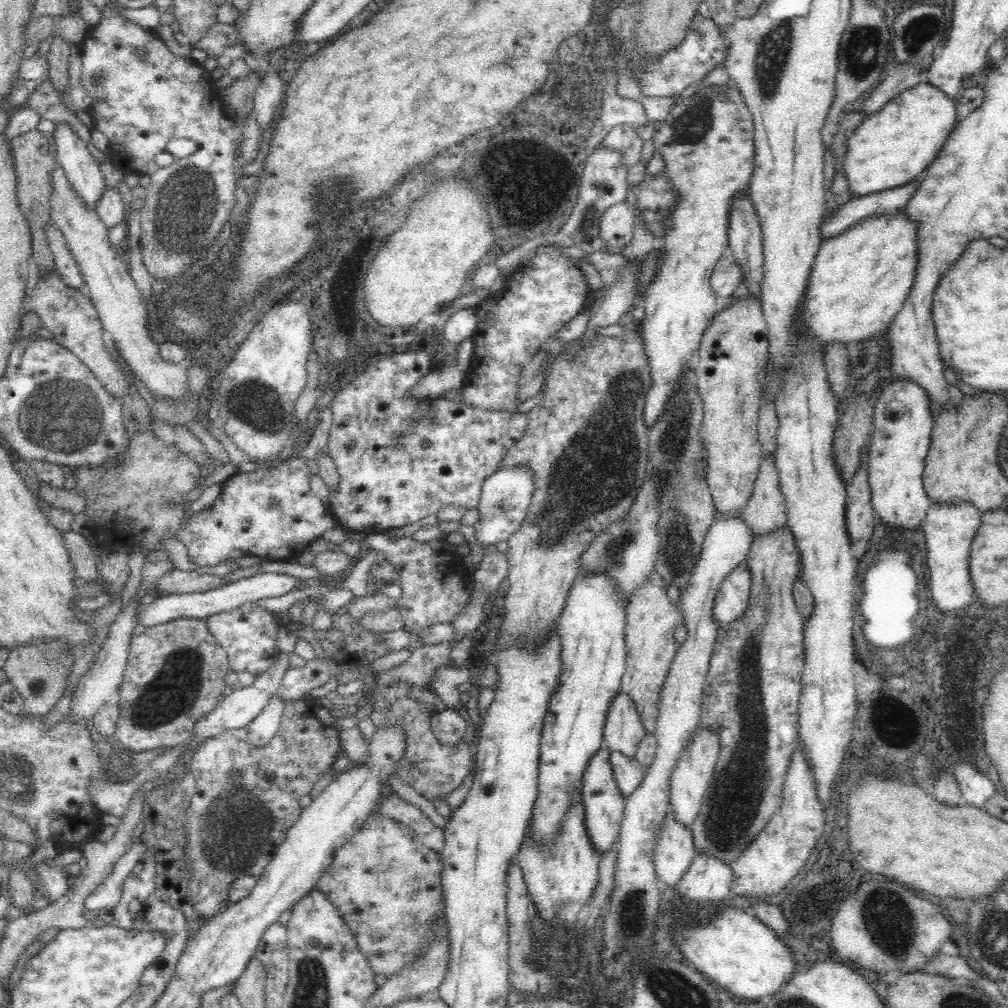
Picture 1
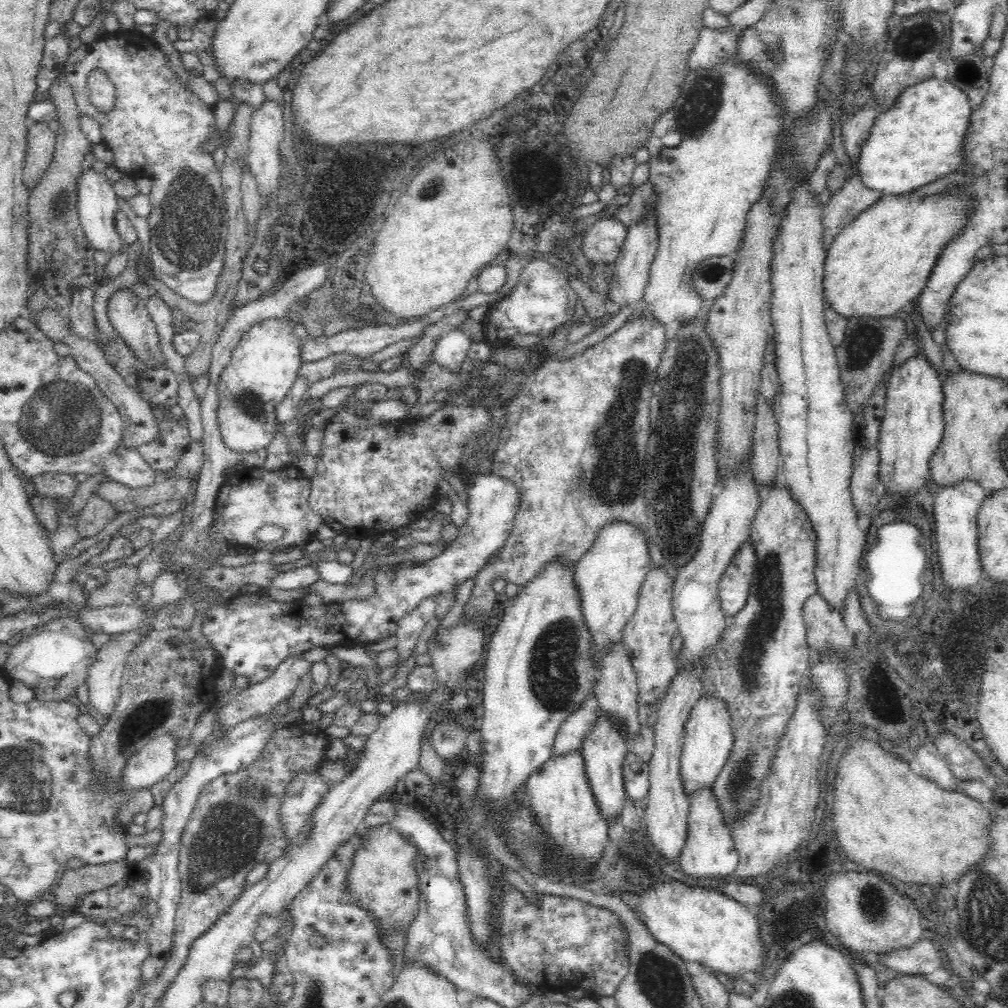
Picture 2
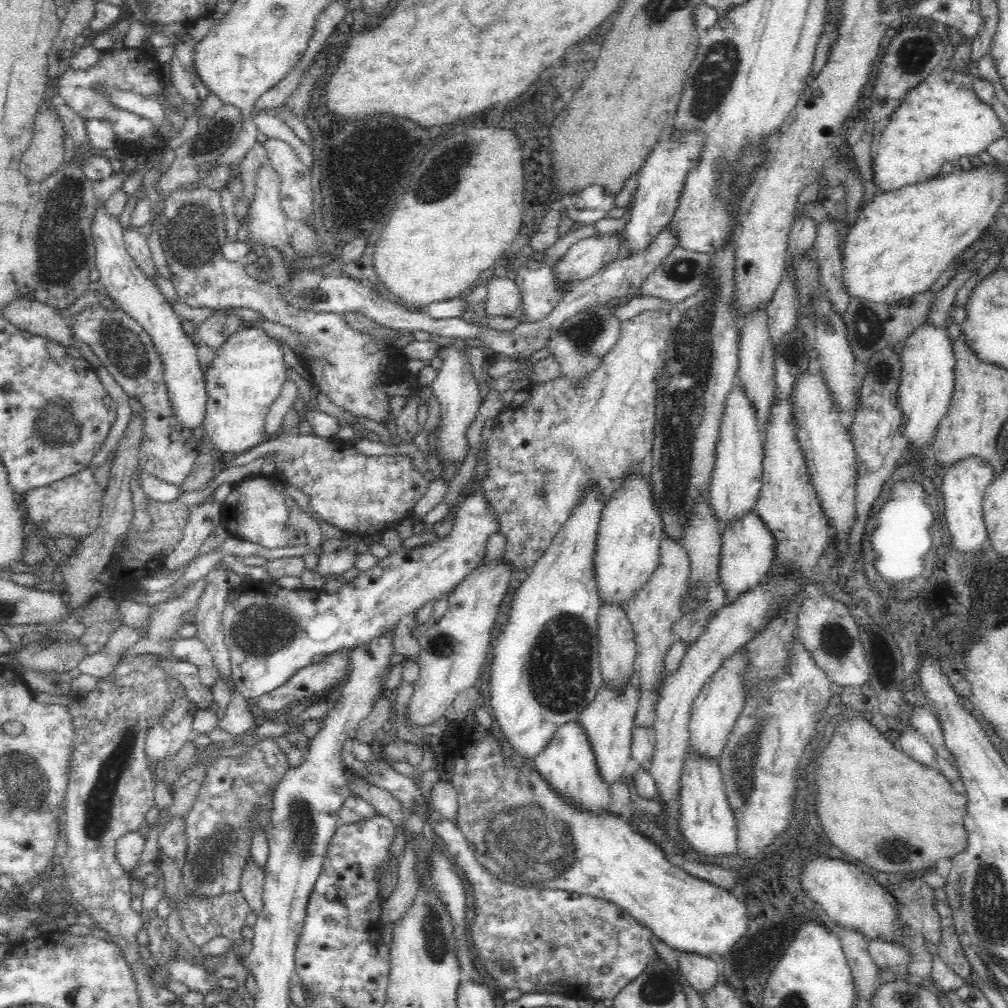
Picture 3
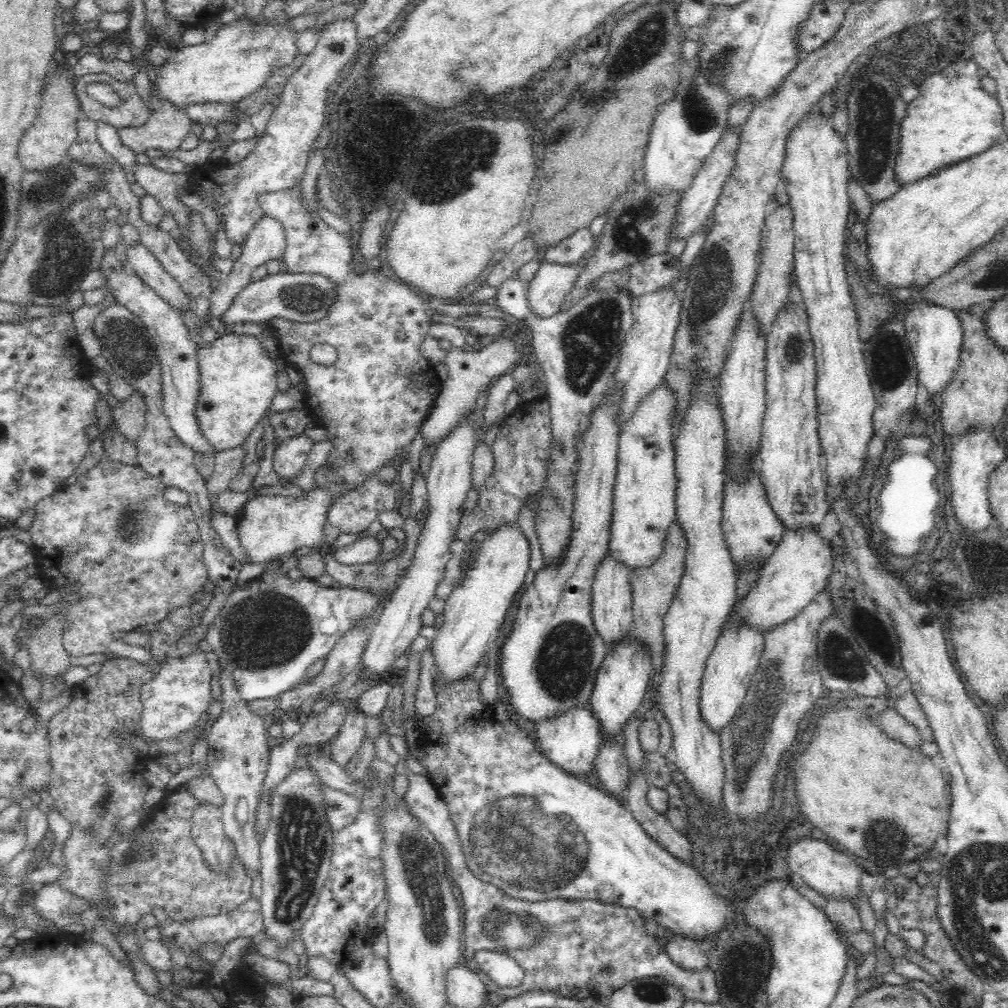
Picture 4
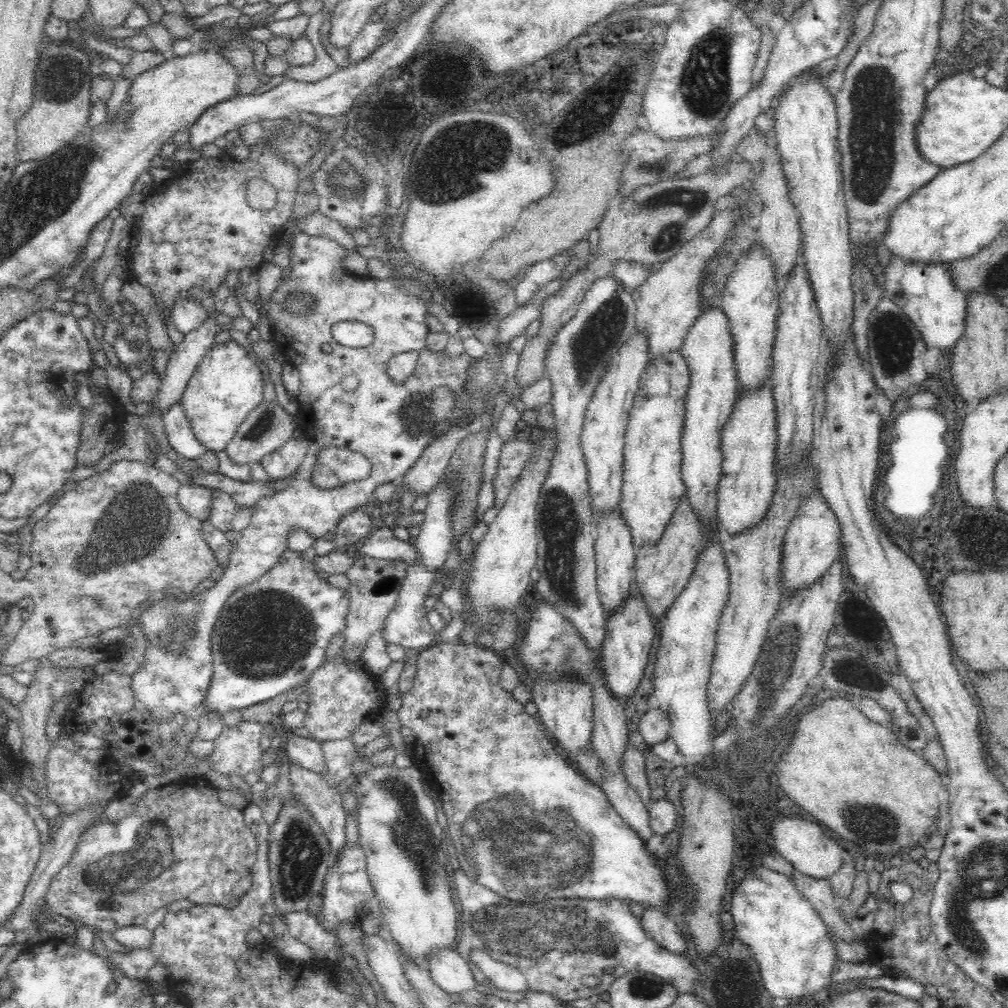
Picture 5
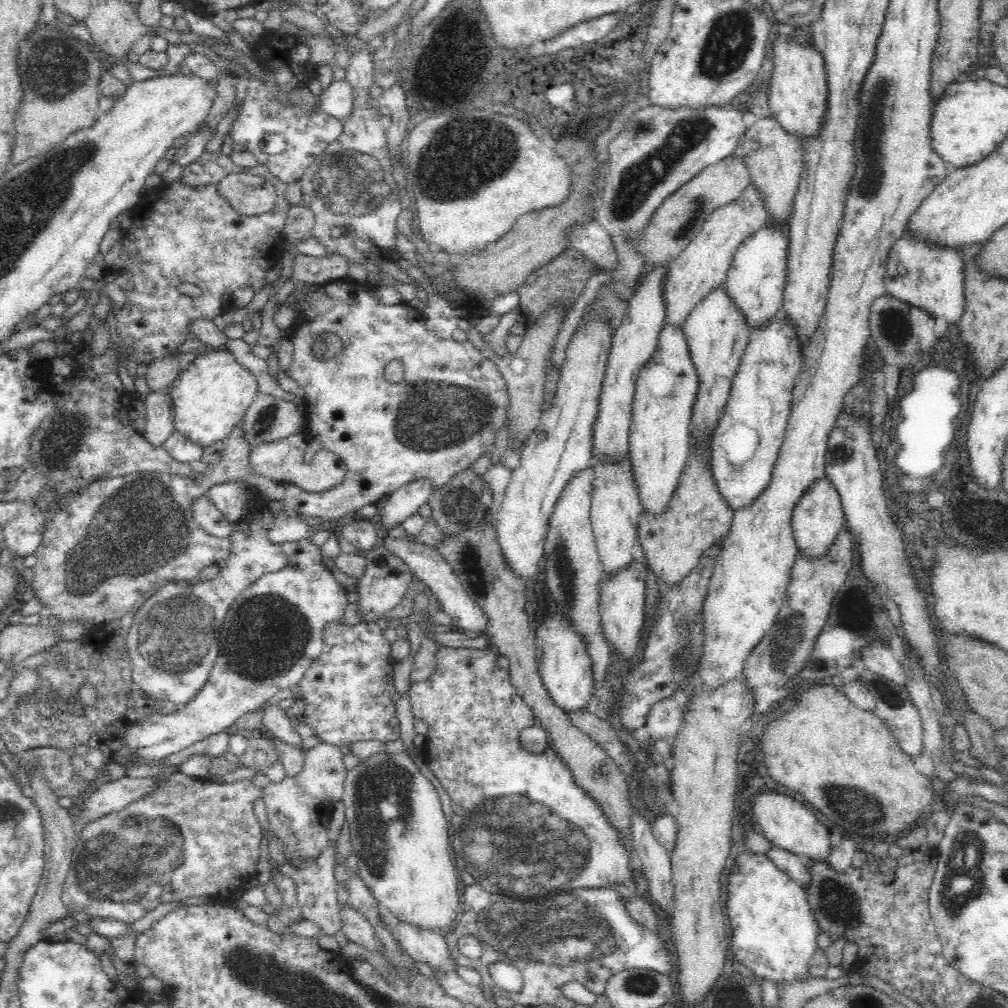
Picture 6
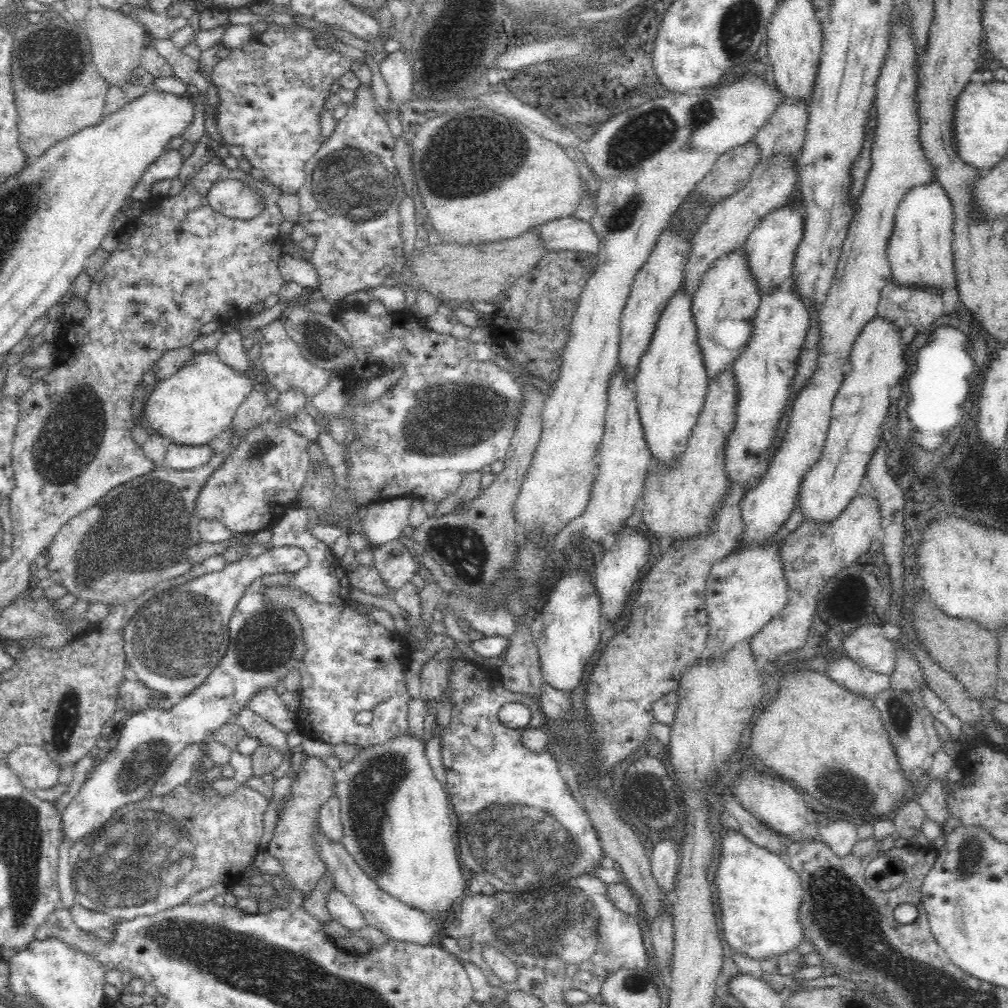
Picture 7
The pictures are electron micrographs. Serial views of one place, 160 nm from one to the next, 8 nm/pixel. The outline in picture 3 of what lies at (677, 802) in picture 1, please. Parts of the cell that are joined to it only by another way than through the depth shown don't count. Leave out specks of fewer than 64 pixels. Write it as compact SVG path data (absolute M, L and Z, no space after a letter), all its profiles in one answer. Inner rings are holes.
M740 650L723 660L720 668L708 679L708 682L700 689L696 700L691 706L689 720L689 752L698 757L719 760L728 736L734 728L737 718L744 708L744 672L748 668L748 659Z

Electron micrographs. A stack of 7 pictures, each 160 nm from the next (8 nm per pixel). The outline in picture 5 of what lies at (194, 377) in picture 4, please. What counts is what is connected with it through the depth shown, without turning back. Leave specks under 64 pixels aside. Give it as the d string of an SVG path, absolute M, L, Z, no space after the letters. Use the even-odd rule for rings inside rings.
M176 400L162 413L169 446L184 458L198 458L204 454L213 455L197 438L187 419L181 400Z

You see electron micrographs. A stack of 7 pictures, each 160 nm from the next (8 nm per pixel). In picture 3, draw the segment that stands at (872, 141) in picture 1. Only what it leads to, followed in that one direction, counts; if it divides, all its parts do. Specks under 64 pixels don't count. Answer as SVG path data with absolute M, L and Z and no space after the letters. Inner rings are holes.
M948 68L932 71L928 78L922 80L908 92L898 110L890 116L886 128L880 125L880 140L876 148L876 156L871 165L872 183L879 192L890 192L909 184L918 184L938 178L947 168L955 165L960 158L967 156L976 160L978 154L1000 136L1004 129L989 103L980 101L972 89L973 78L968 73L952 71Z

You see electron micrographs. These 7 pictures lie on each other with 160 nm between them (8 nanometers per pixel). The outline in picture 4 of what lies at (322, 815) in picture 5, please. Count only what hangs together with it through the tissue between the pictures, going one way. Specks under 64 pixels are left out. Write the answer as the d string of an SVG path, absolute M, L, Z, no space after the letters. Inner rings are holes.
M330 787L323 788L323 801L334 834L352 824L360 812L361 802L358 798Z

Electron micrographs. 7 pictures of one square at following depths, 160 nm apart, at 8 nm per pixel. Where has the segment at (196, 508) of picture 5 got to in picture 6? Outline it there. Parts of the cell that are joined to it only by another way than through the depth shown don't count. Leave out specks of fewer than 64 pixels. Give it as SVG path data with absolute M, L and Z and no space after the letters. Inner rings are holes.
M206 495L195 498L192 507L193 520L208 535L225 538L233 532L233 524L224 519L216 505Z

